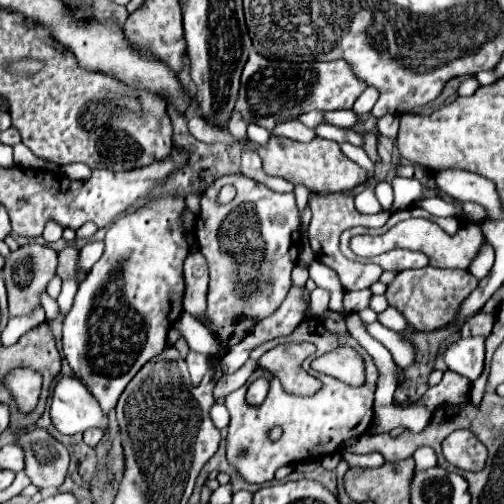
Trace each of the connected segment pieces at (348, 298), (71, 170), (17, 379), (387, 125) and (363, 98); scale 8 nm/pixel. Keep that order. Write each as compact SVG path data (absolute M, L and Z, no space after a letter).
M366 289L366 291L352 291L352 293L344 293L344 311L348 314L358 313L358 311L362 311L362 309L370 307L370 297L372 297L372 291L370 291L370 289Z
M72 163L72 165L66 165L64 169L64 175L68 179L88 179L90 177L90 167L88 165L80 165L80 163Z
M16 369L6 377L6 385L12 391L20 411L30 413L36 407L42 387L42 377L38 373L32 373L30 369Z
M382 115L378 119L378 131L380 135L386 135L386 137L396 137L396 127L398 127L398 117L396 115Z
M368 87L368 89L356 99L356 105L352 107L352 111L354 111L354 113L368 113L368 111L374 107L374 103L378 101L378 97L380 97L380 91L378 91L376 87Z

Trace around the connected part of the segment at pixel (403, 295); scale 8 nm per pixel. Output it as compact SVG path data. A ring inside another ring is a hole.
M408 269L400 271L396 279L388 285L386 299L392 307L396 307L416 331L434 331L448 325L460 311L464 299L478 287L478 279L472 277L466 269Z

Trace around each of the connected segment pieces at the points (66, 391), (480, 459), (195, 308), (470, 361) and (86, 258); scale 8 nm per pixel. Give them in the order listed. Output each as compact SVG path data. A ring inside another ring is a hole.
M60 377L52 395L52 423L60 433L80 433L90 427L106 429L108 419L80 379Z
M454 431L442 443L444 457L464 471L480 471L486 461L484 445L474 437L472 431Z
M198 251L188 253L184 261L184 283L186 283L186 289L184 289L182 307L186 313L200 319L204 313L206 289L208 289L208 265L202 253Z
M484 337L458 339L446 349L444 361L450 371L476 381L484 369Z
M90 241L86 243L82 249L80 249L80 265L82 265L82 271L88 271L94 261L102 255L104 251L104 243L102 241Z

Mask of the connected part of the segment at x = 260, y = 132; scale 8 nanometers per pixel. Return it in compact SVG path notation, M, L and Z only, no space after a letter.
M250 123L250 125L248 125L248 139L250 139L250 141L256 141L256 143L260 143L260 145L264 145L264 143L270 139L270 131L266 131L266 129L260 127L260 125Z

